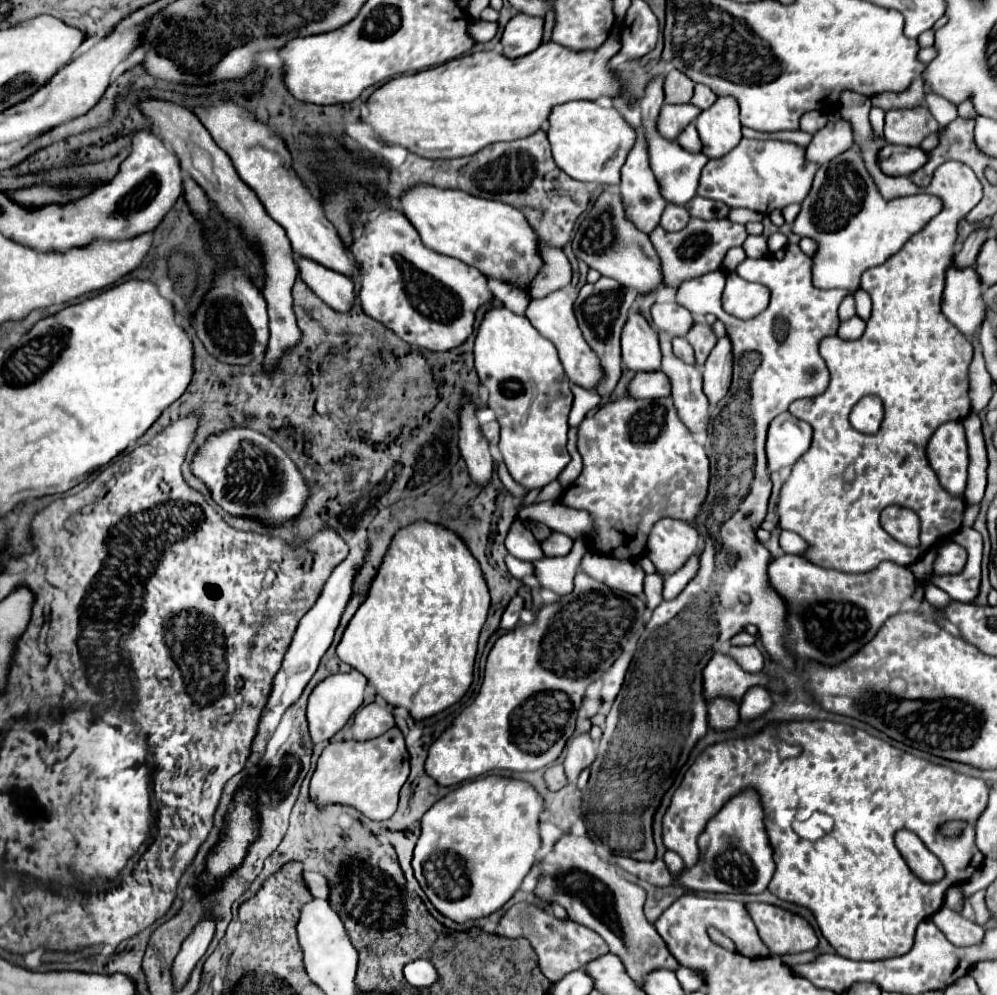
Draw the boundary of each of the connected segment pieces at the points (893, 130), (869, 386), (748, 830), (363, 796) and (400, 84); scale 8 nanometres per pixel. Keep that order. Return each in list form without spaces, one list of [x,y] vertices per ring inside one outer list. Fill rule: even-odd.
[[[927,106],[895,108],[885,114],[885,140],[889,144],[919,146],[927,136],[939,130],[937,120]]]
[[[851,90],[841,92],[839,112],[853,126],[855,144],[861,148],[865,168],[869,176],[873,178],[877,192],[885,200],[915,196],[915,194],[933,194],[941,198],[943,210],[935,218],[931,218],[923,226],[923,230],[913,234],[897,254],[889,256],[881,266],[873,266],[863,272],[861,288],[869,292],[873,300],[873,310],[871,310],[871,318],[867,320],[865,334],[855,342],[841,340],[839,336],[827,336],[821,340],[819,352],[825,360],[831,360],[831,364],[827,364],[831,372],[831,380],[823,394],[813,396],[813,398],[795,400],[789,406],[791,414],[795,414],[797,418],[813,426],[813,442],[811,442],[811,448],[795,462],[791,476],[785,480],[781,488],[779,504],[777,504],[779,526],[803,536],[809,542],[809,552],[805,554],[805,558],[809,558],[811,562],[823,568],[835,568],[835,570],[853,572],[853,574],[873,570],[883,560],[899,562],[901,566],[903,564],[911,566],[913,562],[919,560],[923,550],[937,544],[941,538],[951,536],[961,526],[965,502],[961,498],[953,498],[949,492],[941,488],[935,472],[931,470],[927,462],[925,448],[927,448],[929,438],[941,424],[951,420],[961,420],[971,412],[971,404],[967,396],[969,392],[967,368],[973,358],[973,346],[943,316],[941,294],[945,288],[947,266],[951,264],[953,254],[955,254],[957,224],[981,200],[981,182],[975,178],[969,166],[959,164],[959,162],[941,164],[935,170],[933,180],[927,188],[915,186],[909,178],[885,176],[877,166],[877,150],[883,148],[885,140],[873,138],[871,124],[869,124],[869,110],[871,110],[871,98],[851,92]],[[863,396],[879,396],[883,402],[885,418],[877,434],[863,434],[849,424],[851,408]],[[891,504],[909,508],[919,516],[919,522],[921,522],[919,546],[909,548],[897,542],[895,538],[891,538],[879,526],[881,510]]]
[[[745,790],[739,796],[731,798],[721,812],[711,818],[703,834],[699,836],[701,858],[691,870],[681,872],[681,886],[695,892],[747,892],[759,894],[767,888],[773,872],[773,850],[763,826],[763,810],[755,792]]]
[[[393,726],[385,734],[371,740],[339,740],[329,742],[317,760],[311,778],[311,798],[319,806],[339,802],[357,808],[371,820],[387,820],[393,816],[399,800],[399,790],[409,776],[407,748],[403,732]]]
[[[613,34],[599,50],[589,52],[571,52],[547,42],[515,60],[497,52],[465,54],[441,66],[385,82],[369,96],[363,122],[373,128],[381,142],[403,146],[427,160],[471,156],[489,144],[533,134],[557,104],[615,96],[617,82],[607,62],[619,48],[619,36]]]

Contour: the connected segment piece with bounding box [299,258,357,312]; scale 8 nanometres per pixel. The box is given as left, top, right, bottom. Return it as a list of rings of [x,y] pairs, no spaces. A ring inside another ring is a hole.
[[[307,258],[299,260],[299,270],[305,284],[333,310],[349,312],[355,306],[357,294],[355,294],[353,282],[347,276],[335,274],[333,270],[317,266],[317,262],[311,262]]]

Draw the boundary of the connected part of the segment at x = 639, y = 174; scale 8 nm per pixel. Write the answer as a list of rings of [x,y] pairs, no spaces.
[[[633,126],[637,132],[635,138],[635,146],[631,148],[627,162],[621,168],[621,194],[623,194],[623,202],[627,202],[627,214],[631,214],[631,218],[635,218],[635,226],[639,226],[639,230],[647,230],[647,234],[659,224],[661,212],[665,208],[665,198],[659,192],[659,184],[649,168],[649,152],[647,152],[647,138],[643,134],[641,126]]]

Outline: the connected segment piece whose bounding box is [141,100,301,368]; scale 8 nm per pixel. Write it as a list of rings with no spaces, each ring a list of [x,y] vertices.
[[[147,100],[141,104],[143,114],[153,122],[153,128],[159,134],[177,134],[181,132],[181,128],[189,128],[189,136],[159,136],[171,150],[175,150],[181,170],[185,174],[189,174],[209,196],[209,200],[213,200],[221,214],[233,222],[237,222],[243,228],[245,238],[249,238],[253,242],[253,246],[263,254],[265,258],[265,272],[267,272],[267,280],[265,280],[265,300],[267,300],[267,308],[269,308],[269,330],[271,330],[271,338],[269,338],[269,348],[267,348],[267,358],[265,358],[265,368],[273,368],[277,358],[283,356],[283,352],[297,344],[301,338],[301,332],[295,324],[295,314],[293,314],[293,298],[291,298],[291,288],[295,282],[295,274],[297,274],[297,262],[289,244],[289,238],[283,230],[283,226],[279,226],[263,208],[263,204],[259,202],[257,194],[239,178],[239,174],[235,172],[235,166],[231,162],[231,158],[215,144],[215,140],[211,138],[211,134],[207,132],[207,128],[199,122],[199,118],[191,112],[187,112],[181,106],[169,104],[169,102],[157,102],[157,100]]]

